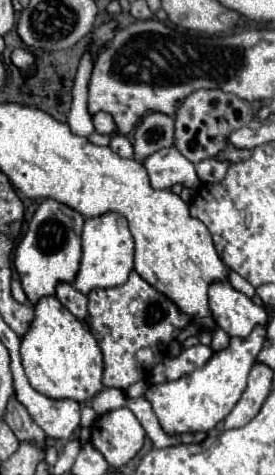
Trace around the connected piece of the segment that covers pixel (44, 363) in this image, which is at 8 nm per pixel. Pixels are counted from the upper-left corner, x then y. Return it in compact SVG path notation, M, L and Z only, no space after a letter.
M54 296L42 298L34 312L36 316L32 326L20 346L22 366L30 386L52 400L74 400L78 404L88 404L104 388L104 360L96 338Z

